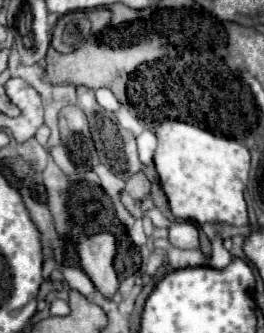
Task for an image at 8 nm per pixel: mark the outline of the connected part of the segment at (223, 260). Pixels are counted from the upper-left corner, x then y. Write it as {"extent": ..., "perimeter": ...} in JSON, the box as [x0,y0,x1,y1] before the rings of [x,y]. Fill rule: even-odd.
{"extent":[210,238,232,270],"perimeter":[[[214,238],[214,242],[212,242],[212,256],[210,256],[210,268],[224,270],[230,262],[232,262],[232,256],[230,256],[230,252],[222,246],[222,240],[220,240],[220,238]]]}

